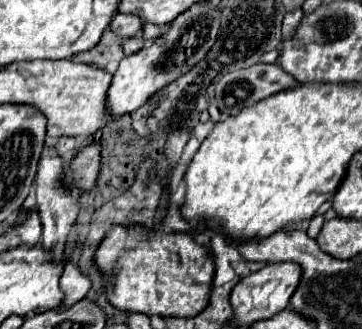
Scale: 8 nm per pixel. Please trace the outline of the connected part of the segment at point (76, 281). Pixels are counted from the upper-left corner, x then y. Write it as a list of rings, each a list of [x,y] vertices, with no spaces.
[[[68,263],[66,265],[66,271],[64,271],[62,279],[60,279],[60,287],[62,287],[64,295],[66,295],[64,305],[60,309],[66,309],[66,307],[74,305],[76,301],[80,301],[90,291],[92,281],[86,275],[82,275],[74,265]]]

